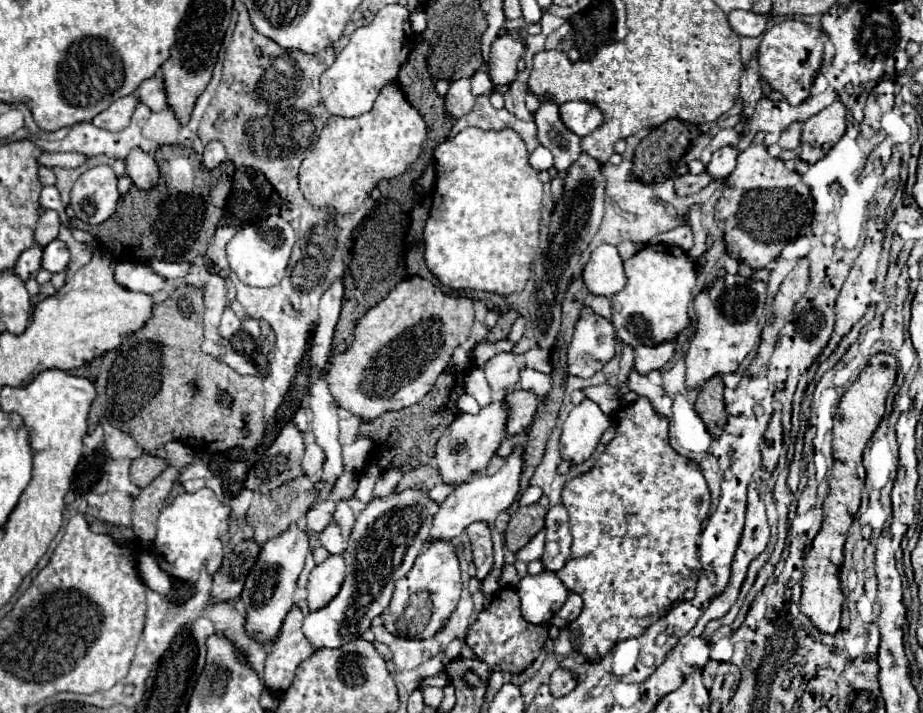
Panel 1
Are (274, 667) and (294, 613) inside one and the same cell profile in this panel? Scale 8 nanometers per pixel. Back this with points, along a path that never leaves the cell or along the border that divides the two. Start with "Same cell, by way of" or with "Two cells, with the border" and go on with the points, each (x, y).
Same cell, by way of (272, 665)

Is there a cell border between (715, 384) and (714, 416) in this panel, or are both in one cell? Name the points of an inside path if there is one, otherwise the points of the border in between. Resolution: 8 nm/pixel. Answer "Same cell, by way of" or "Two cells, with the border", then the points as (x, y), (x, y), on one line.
Same cell, by way of (706, 397)

